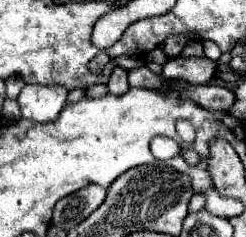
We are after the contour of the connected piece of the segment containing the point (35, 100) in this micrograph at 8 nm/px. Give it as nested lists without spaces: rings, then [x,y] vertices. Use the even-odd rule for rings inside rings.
[[[27,84],[21,90],[17,102],[23,118],[33,122],[51,122],[63,110],[65,98],[67,98],[67,90],[63,86]]]

